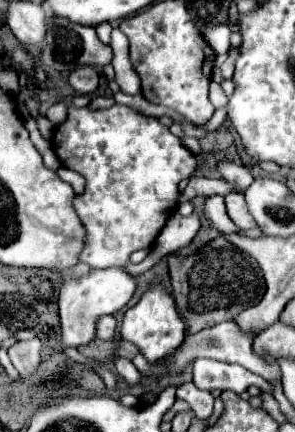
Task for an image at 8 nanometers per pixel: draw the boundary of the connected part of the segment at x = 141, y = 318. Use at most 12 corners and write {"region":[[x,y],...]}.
{"region":[[154,285],[124,313],[120,339],[150,363],[182,345],[172,295]]}

